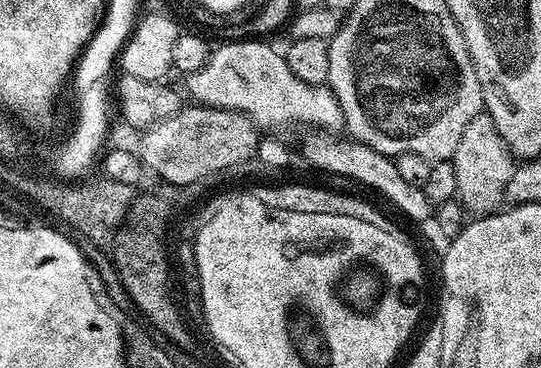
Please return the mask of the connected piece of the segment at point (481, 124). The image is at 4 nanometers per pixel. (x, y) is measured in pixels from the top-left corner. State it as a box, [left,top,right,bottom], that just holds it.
[450,113,514,217]

